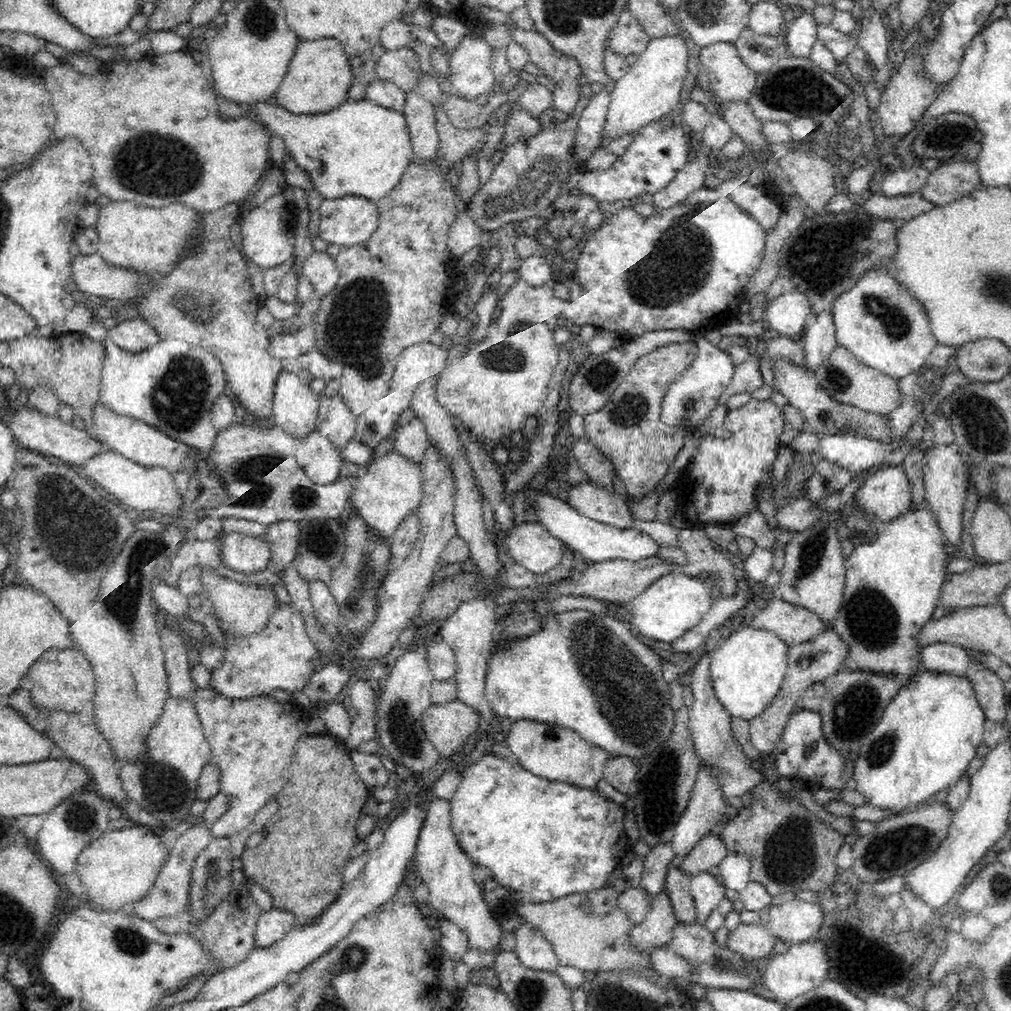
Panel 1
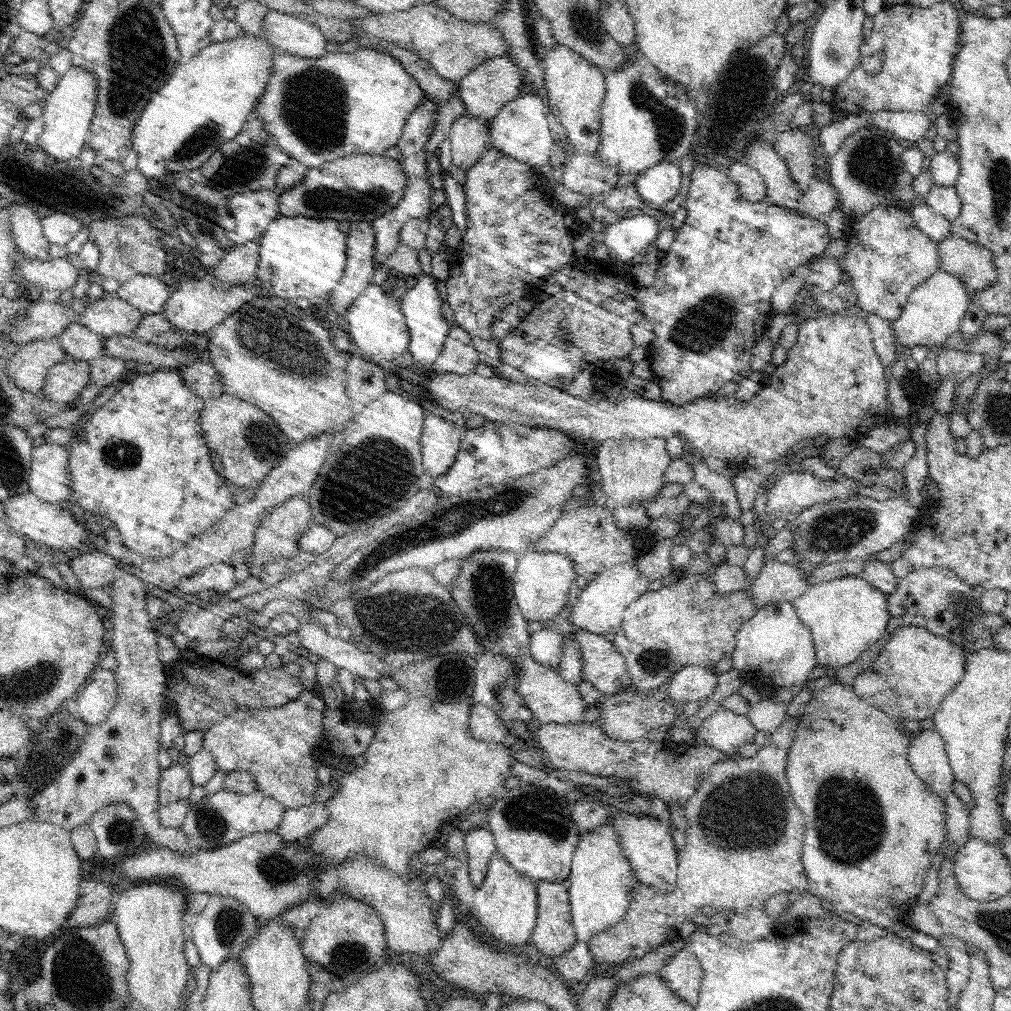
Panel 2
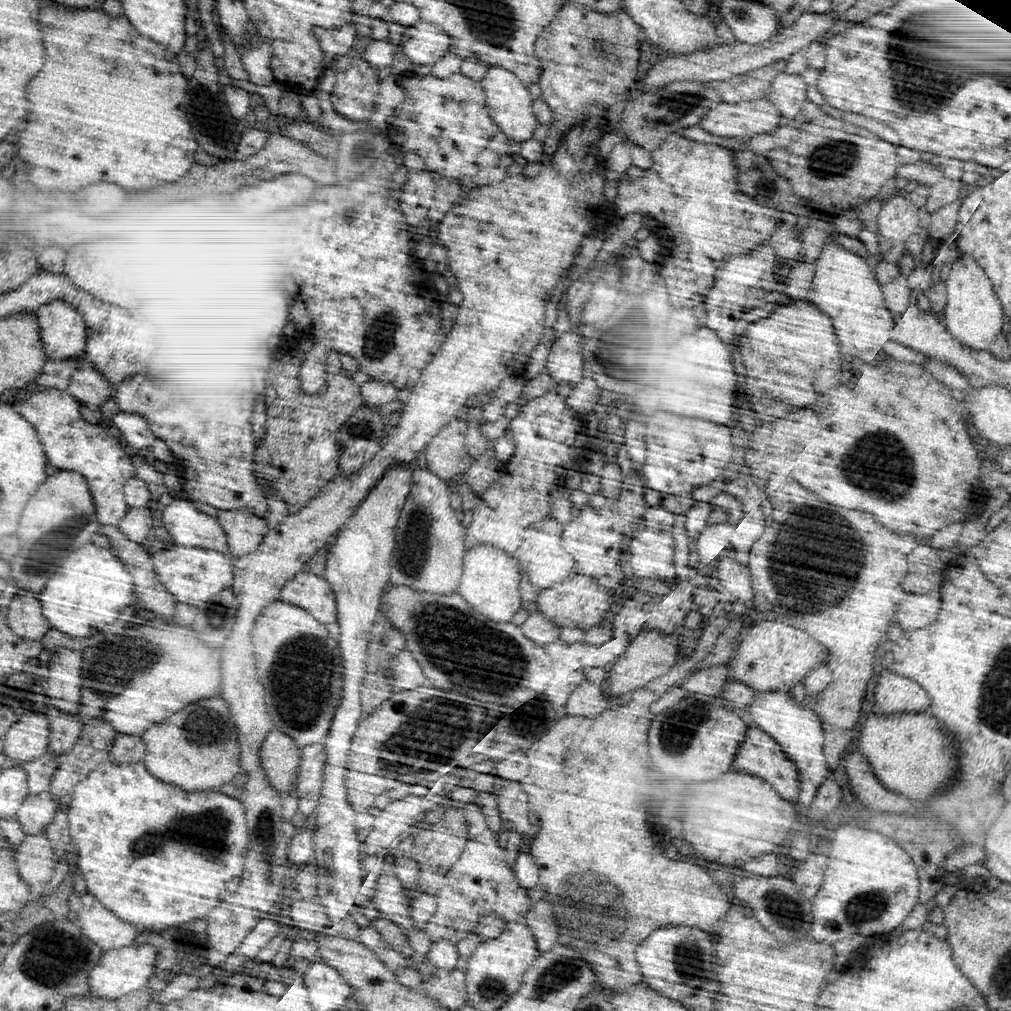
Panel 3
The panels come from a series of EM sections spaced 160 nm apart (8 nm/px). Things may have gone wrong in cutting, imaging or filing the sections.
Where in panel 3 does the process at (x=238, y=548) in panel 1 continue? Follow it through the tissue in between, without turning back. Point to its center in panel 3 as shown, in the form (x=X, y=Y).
(x=587, y=700)

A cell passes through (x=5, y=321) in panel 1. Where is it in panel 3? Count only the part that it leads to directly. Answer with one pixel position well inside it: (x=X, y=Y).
(x=896, y=695)

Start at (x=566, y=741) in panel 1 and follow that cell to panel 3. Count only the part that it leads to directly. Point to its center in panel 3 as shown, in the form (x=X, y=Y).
(x=197, y=749)

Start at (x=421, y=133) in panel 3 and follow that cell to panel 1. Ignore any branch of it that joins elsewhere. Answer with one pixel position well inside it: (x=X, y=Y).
(x=731, y=80)

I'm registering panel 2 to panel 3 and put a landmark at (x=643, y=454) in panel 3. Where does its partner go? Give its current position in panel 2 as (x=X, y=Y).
(x=744, y=615)

